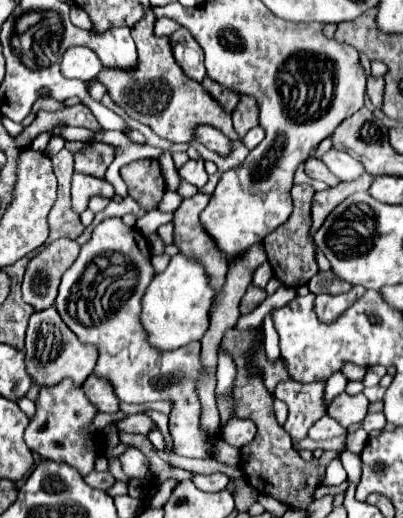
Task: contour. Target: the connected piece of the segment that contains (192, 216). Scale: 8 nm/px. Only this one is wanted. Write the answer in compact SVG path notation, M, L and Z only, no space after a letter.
M197 192L193 198L185 198L183 204L175 210L175 218L173 218L175 244L181 248L181 254L197 258L207 268L207 274L211 276L211 284L219 292L227 272L225 256L221 250L217 250L217 244L205 232L199 220L199 214L203 212L209 200L211 200L209 194Z

